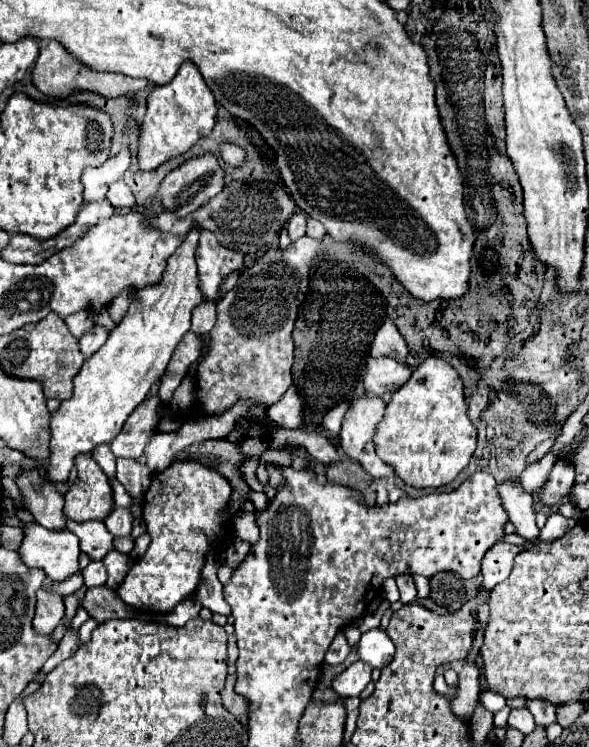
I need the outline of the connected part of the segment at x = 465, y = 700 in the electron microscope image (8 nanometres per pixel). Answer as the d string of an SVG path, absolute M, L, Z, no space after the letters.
M458 662L454 664L454 670L458 674L458 684L452 688L444 682L444 672L442 668L438 670L436 674L436 680L434 680L434 688L438 694L446 696L450 700L450 706L452 706L452 712L470 722L478 702L480 702L480 684L478 684L478 678L480 678L480 672L476 668L476 664L470 664L470 662Z

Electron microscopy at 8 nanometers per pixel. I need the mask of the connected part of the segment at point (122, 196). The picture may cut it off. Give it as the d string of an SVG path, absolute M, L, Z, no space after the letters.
M118 180L110 186L108 190L108 200L118 208L118 210L124 210L124 212L130 212L134 206L136 206L136 200L134 200L134 194L130 192L130 188Z

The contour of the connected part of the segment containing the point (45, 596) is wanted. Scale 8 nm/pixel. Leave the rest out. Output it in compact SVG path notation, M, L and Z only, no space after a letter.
M40 588L38 592L38 604L36 604L36 616L34 616L34 630L42 636L50 636L56 626L60 624L60 620L64 618L64 602L62 596L52 594L44 588Z

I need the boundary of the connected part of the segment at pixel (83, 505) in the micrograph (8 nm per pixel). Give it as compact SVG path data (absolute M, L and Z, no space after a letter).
M88 454L76 456L76 482L64 494L64 516L74 522L104 520L112 512L108 476Z

